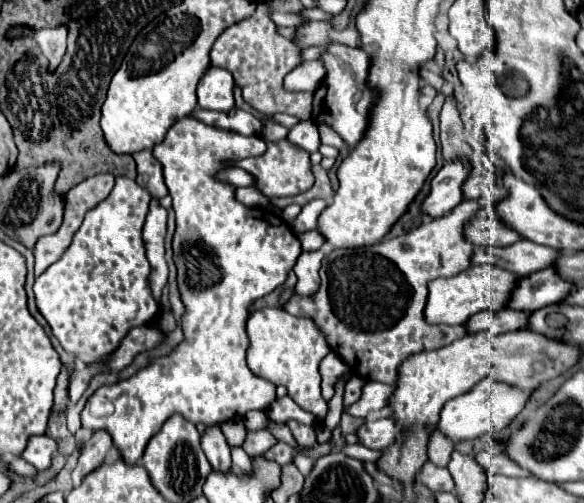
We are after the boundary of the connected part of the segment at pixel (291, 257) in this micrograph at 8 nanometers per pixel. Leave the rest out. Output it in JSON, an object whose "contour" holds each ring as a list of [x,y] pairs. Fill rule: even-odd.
{"contour":[[[197,117],[179,119],[169,129],[167,137],[153,147],[153,157],[163,167],[163,179],[173,199],[177,223],[173,235],[173,261],[177,267],[179,295],[185,305],[185,313],[181,317],[183,341],[173,349],[171,355],[151,359],[151,363],[139,369],[133,377],[115,385],[99,387],[81,413],[83,429],[109,431],[123,459],[131,465],[139,461],[147,441],[173,413],[181,413],[189,421],[195,421],[195,425],[213,425],[229,419],[243,419],[247,411],[267,409],[275,401],[275,385],[255,375],[247,365],[249,337],[245,331],[245,321],[249,317],[249,307],[259,297],[275,291],[285,283],[287,273],[293,269],[297,257],[301,255],[301,243],[277,213],[265,213],[263,209],[249,209],[241,205],[235,199],[235,187],[217,179],[217,173],[221,169],[227,169],[229,161],[241,161],[247,155],[255,157],[265,153],[265,149],[265,141],[257,135],[245,137],[227,129],[207,125]]]}

